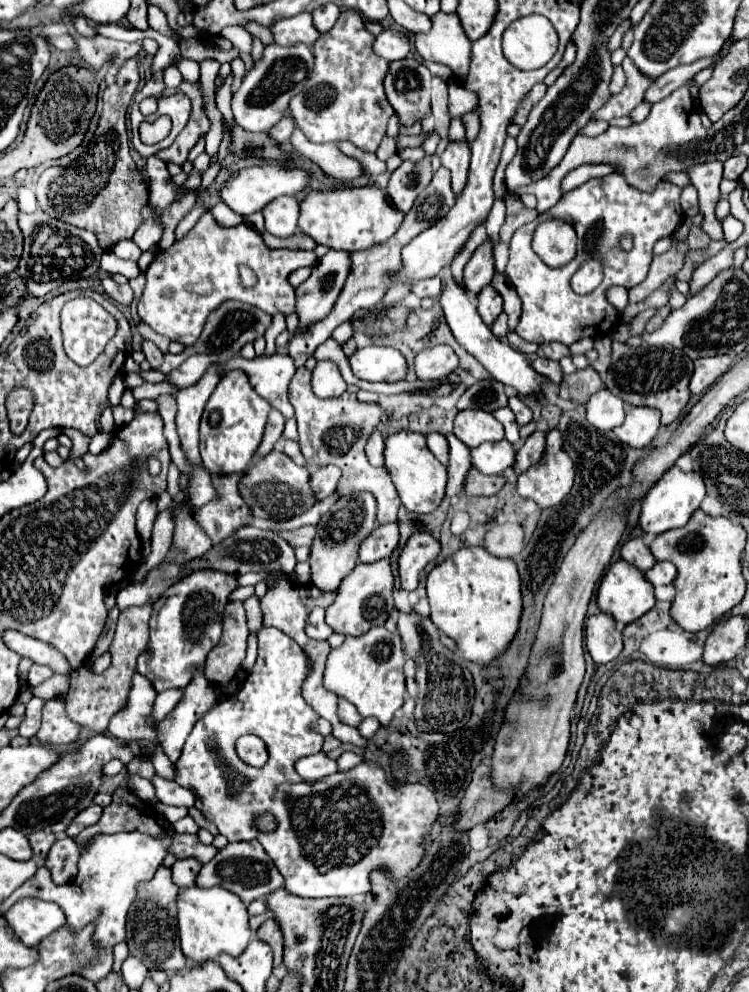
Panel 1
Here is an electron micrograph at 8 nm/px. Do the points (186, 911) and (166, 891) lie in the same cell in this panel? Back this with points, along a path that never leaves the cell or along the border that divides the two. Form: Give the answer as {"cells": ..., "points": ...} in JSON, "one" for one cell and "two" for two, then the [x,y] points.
{"cells":"two","points":[[180,889],[180,892],[177,894],[176,899],[175,919],[177,921],[177,935],[178,939],[180,939],[180,947],[187,959]]}

